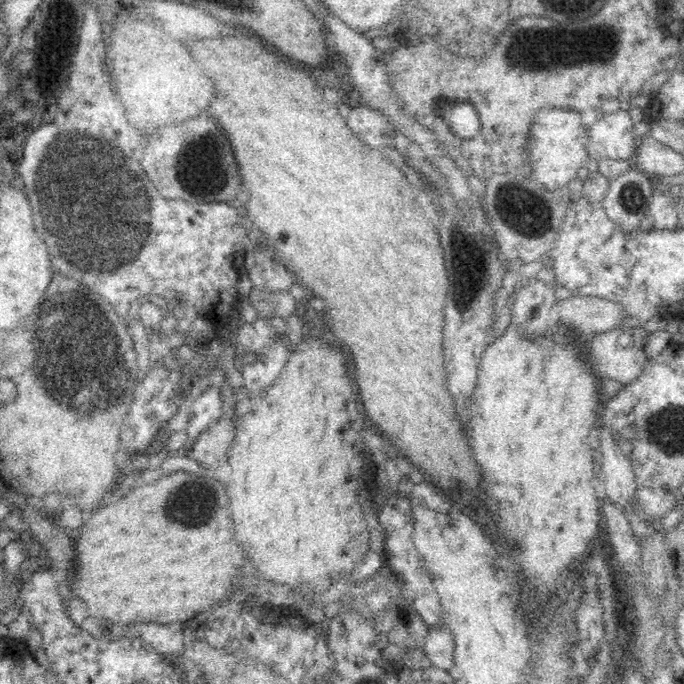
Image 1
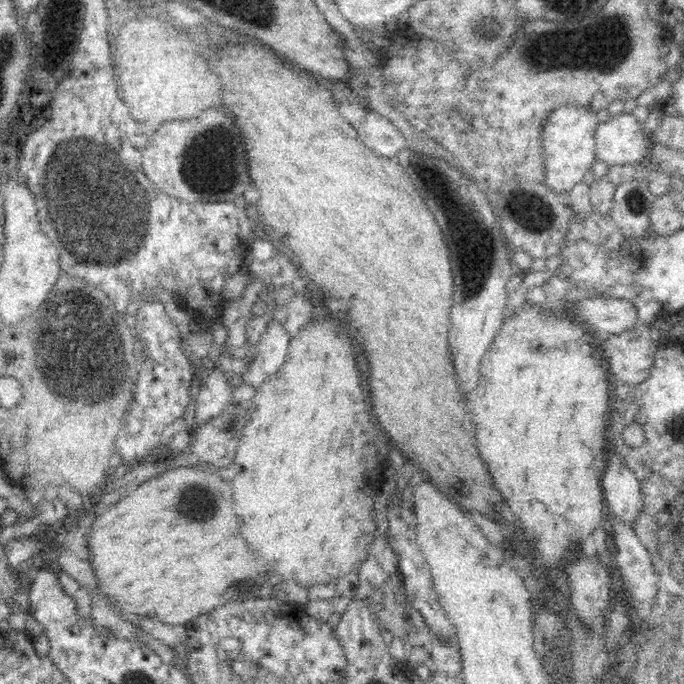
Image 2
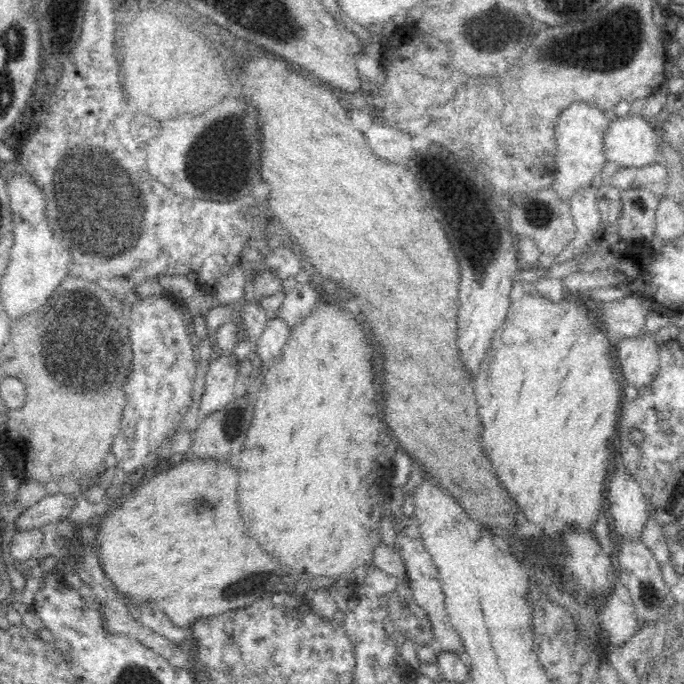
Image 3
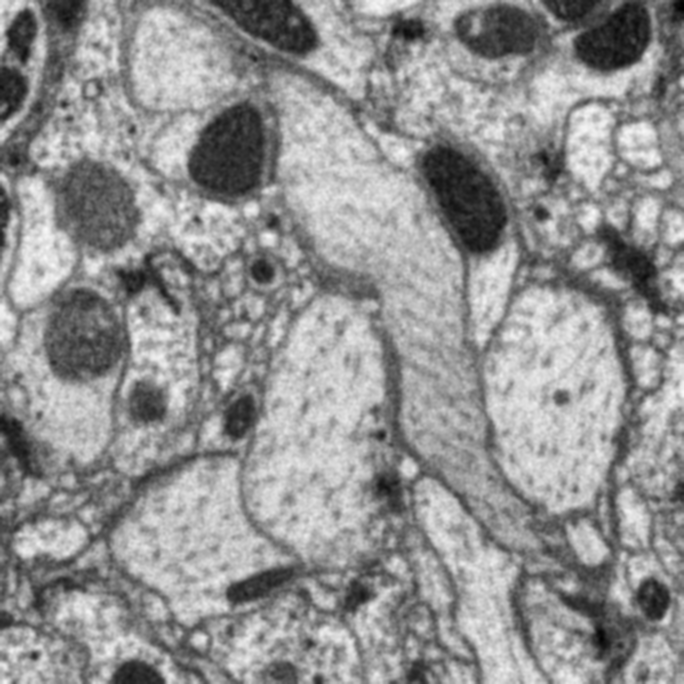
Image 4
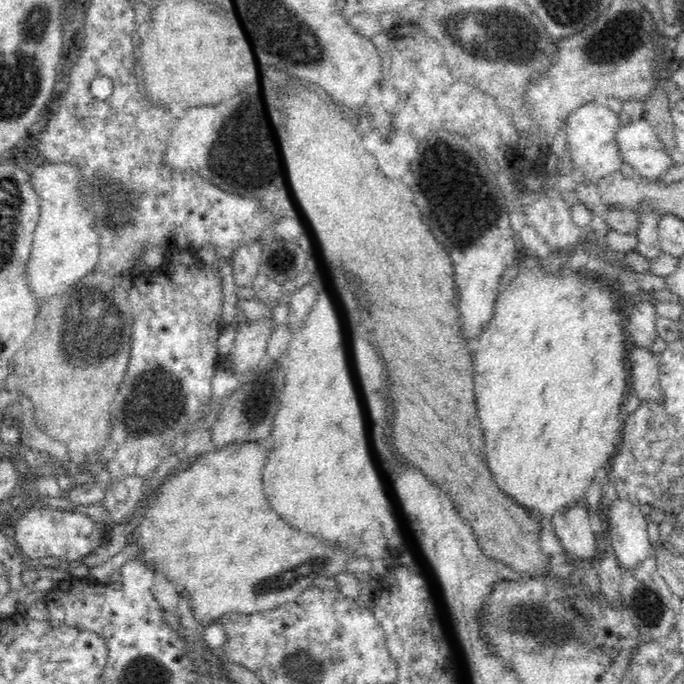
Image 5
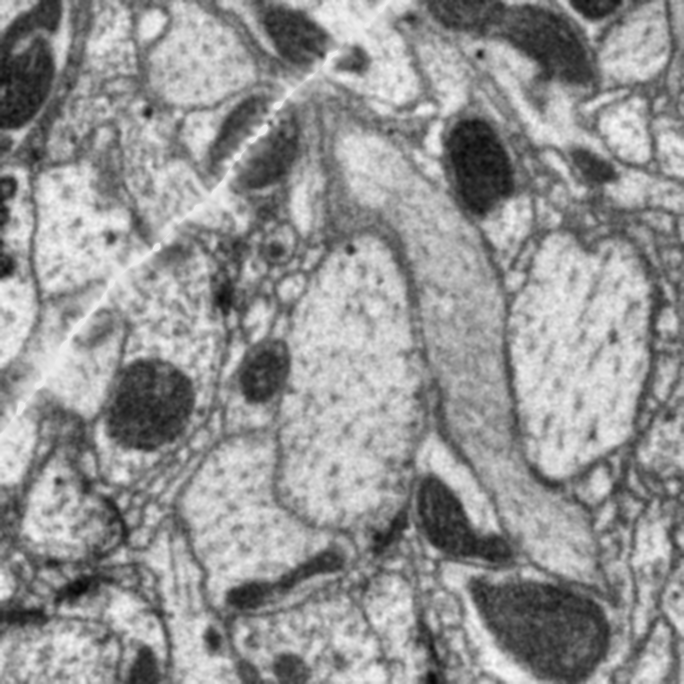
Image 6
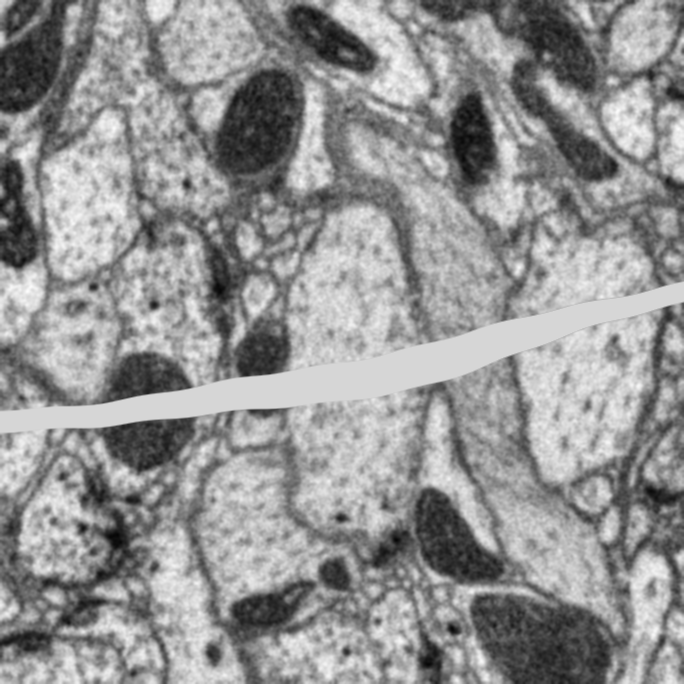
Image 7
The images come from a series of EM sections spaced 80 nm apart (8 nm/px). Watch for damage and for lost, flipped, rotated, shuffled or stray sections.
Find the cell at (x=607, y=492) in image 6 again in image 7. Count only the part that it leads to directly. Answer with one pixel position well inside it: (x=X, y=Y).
(x=593, y=497)

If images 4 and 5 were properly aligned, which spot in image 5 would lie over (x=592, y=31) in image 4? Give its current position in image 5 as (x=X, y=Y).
(x=584, y=34)

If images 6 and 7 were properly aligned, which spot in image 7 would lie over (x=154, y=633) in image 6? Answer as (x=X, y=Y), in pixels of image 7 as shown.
(x=152, y=651)

